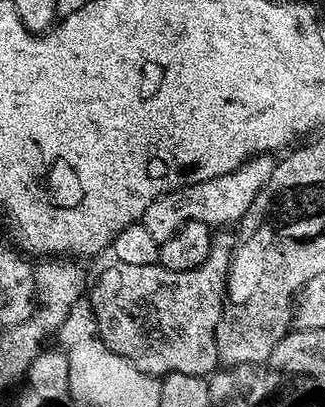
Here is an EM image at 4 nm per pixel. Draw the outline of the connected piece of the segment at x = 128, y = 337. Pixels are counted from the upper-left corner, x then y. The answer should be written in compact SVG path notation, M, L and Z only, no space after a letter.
M230 230L214 232L210 257L200 266L187 272L170 272L161 264L132 266L110 262L98 276L98 281L88 288L88 303L98 327L98 338L118 356L123 356L136 370L155 378L163 378L172 372L209 377L219 367L218 355L214 352L214 330L222 301L226 294L226 275L230 269L230 258L234 254L236 239Z

